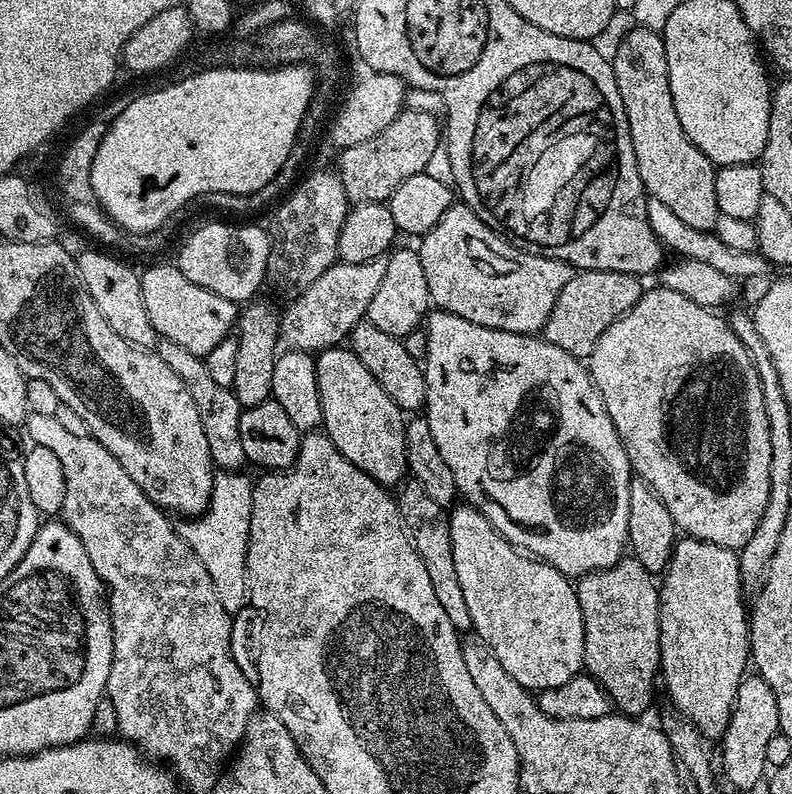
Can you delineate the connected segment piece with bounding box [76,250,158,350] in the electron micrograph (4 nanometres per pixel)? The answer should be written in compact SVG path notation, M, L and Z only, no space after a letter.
M104 250L96 251L100 252L84 252L76 256L76 271L79 272L80 281L87 288L90 298L94 298L94 306L98 306L102 318L110 322L110 330L114 330L114 334L126 338L126 342L137 348L151 349L158 337L154 326L150 326L150 317L147 316L146 306L142 302L140 272L123 264L119 255L109 254Z

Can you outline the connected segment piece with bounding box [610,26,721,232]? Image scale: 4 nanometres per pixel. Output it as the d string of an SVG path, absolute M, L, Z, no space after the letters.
M632 26L632 29L620 40L616 53L611 53L614 82L618 82L618 94L622 94L622 106L626 110L626 118L630 126L630 142L634 146L634 158L638 162L638 174L644 183L644 191L649 197L662 206L670 206L682 222L694 226L694 230L713 231L716 220L721 219L718 202L714 198L714 182L717 165L690 142L686 130L682 130L682 122L678 122L678 110L674 110L674 98L670 94L670 74L666 66L666 46L661 33Z

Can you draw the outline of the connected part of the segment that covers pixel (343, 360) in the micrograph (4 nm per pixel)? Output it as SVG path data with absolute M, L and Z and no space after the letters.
M351 347L325 348L316 356L316 373L324 415L322 428L334 446L338 446L341 454L350 458L358 470L370 474L370 478L378 483L399 485L409 475L404 437L405 413L392 401L390 394L378 386L378 378L358 362Z

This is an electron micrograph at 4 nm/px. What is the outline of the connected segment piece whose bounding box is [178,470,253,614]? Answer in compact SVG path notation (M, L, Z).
M221 471L212 481L212 497L208 509L199 518L188 518L179 525L180 537L188 543L190 550L202 558L202 566L218 590L218 598L229 614L237 614L246 608L249 599L248 571L246 554L248 553L248 535L250 534L250 510L252 509L251 479L244 477L243 471Z

